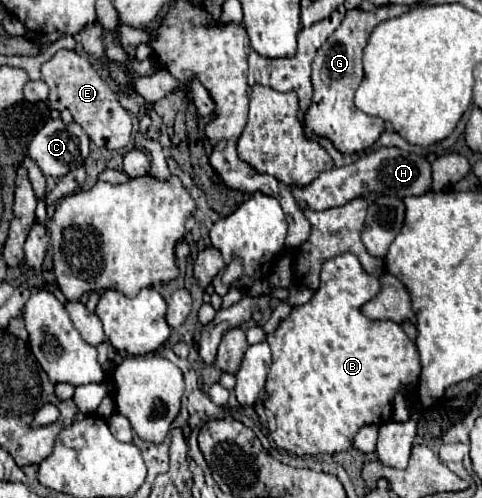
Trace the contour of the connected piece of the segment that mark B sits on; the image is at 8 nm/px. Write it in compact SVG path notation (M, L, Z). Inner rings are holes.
M340 254L322 264L320 288L314 292L312 300L292 308L290 316L284 318L272 334L265 333L260 326L248 329L249 345L268 340L272 348L272 368L254 410L278 448L298 456L344 452L352 446L352 440L362 426L380 426L392 420L398 392L404 392L410 402L416 398L420 380L420 354L416 344L402 332L400 324L370 320L362 314L362 306L378 292L378 278L364 272L354 254Z

